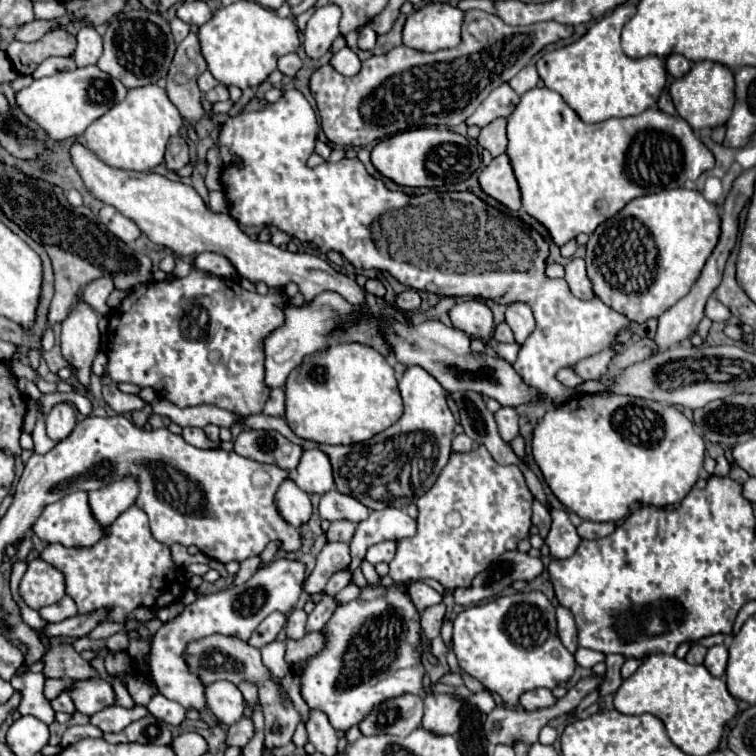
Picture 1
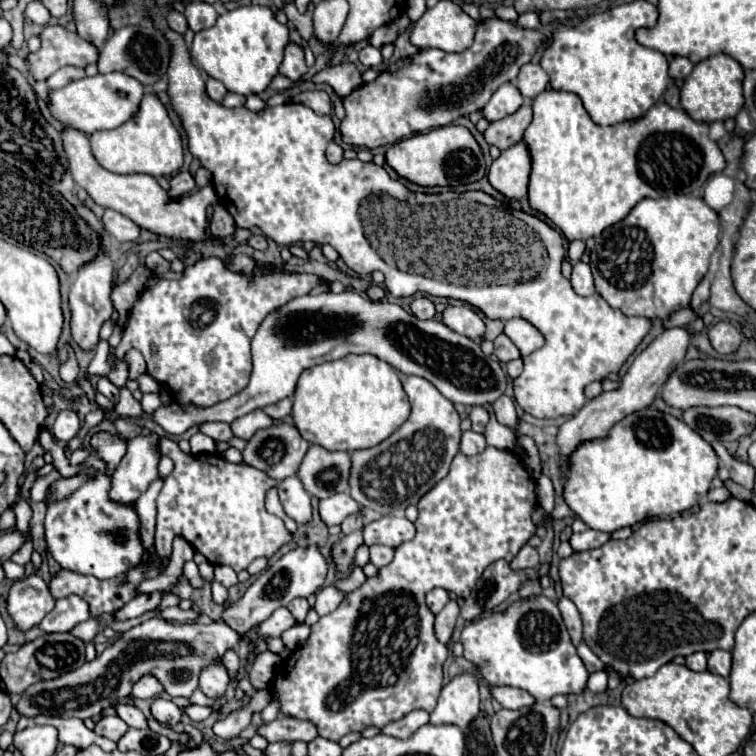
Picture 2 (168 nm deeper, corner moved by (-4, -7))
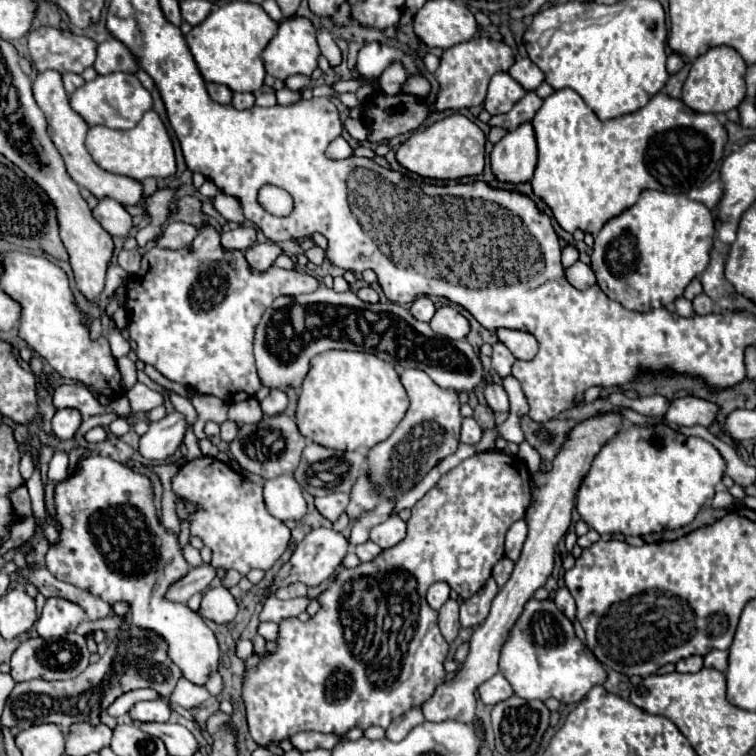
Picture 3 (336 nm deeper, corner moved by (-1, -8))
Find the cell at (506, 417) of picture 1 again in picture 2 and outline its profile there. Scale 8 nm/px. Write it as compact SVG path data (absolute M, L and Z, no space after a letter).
M500 396L500 398L492 404L492 408L494 408L494 414L496 414L496 418L498 418L500 424L506 424L506 426L510 426L510 428L516 426L518 416L516 416L516 408L514 408L514 400L512 400L512 398Z

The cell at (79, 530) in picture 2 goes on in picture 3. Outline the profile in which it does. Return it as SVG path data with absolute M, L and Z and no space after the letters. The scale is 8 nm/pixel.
M89 455L81 459L75 471L55 483L55 519L61 525L59 541L49 545L47 551L47 569L61 581L71 583L75 587L87 589L89 593L101 597L105 603L113 605L115 601L129 601L131 619L137 627L151 629L159 633L169 645L169 657L183 671L183 677L193 685L205 685L209 675L219 669L219 645L215 633L203 623L199 613L191 611L187 603L169 603L165 599L165 591L171 583L181 579L189 565L183 559L177 537L169 533L155 517L153 507L153 489L151 481L133 473L123 463L117 463L109 457Z

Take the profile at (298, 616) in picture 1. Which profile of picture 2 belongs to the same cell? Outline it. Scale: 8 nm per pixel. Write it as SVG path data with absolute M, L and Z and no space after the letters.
M296 598L296 600L292 600L292 602L288 604L288 610L296 616L296 622L304 622L310 606L308 606L308 600L306 600L306 598Z

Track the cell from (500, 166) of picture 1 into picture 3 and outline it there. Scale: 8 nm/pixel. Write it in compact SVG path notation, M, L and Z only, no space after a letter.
M531 123L507 133L491 151L491 171L501 183L527 183L537 163L537 145Z

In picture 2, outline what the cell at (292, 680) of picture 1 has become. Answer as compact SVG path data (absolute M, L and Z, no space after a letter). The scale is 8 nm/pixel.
M280 716L270 724L262 724L258 734L262 734L268 742L312 742L318 732L314 728L314 724L308 724L306 720L296 720L296 718L286 718Z

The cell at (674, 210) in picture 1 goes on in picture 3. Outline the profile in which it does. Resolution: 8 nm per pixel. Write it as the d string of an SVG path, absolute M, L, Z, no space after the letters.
M643 191L639 201L605 223L595 237L591 269L603 293L629 311L671 307L685 287L709 265L713 213L687 195Z

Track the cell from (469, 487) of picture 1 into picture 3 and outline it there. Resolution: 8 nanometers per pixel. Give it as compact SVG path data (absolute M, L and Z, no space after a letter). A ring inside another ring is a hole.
M491 449L491 451L481 451L481 453L475 453L471 457L467 457L465 461L461 461L461 465L457 469L453 469L447 477L443 477L443 487L441 487L441 481L429 489L417 503L415 507L411 509L411 519L407 521L407 537L397 543L395 547L391 549L385 549L381 555L377 555L373 561L369 563L361 563L359 567L355 569L341 569L337 579L331 583L331 587L327 591L323 591L319 595L319 603L321 603L321 609L315 617L311 617L307 623L301 623L297 617L295 619L285 619L279 623L279 637L277 637L277 651L275 653L269 653L265 655L263 659L259 657L249 657L245 661L245 681L243 681L243 701L245 701L245 709L247 709L247 723L249 723L249 733L251 737L255 739L257 745L269 745L271 741L281 741L281 739L289 739L293 733L299 733L299 731L319 731L319 733L347 733L349 729L353 727L359 727L359 729L367 729L371 725L379 725L383 729L389 727L389 723L401 715L405 715L409 709L415 709L415 707L421 707L425 701L429 701L429 697L433 695L433 689L437 689L437 685L441 685L447 677L445 673L445 657L447 657L447 651L449 651L449 645L447 641L441 637L439 633L439 627L437 627L437 611L433 611L427 601L425 601L425 593L429 589L429 585L437 583L437 581L445 581L453 591L457 591L461 597L469 599L473 593L477 593L481 589L481 585L491 577L491 569L493 565L505 555L503 551L503 543L505 543L505 533L507 529L525 517L525 509L529 507L529 497L531 497L531 475L527 471L525 465L519 463L519 459L511 457L511 455L505 455L497 449ZM455 475L453 479L453 489L447 491L445 489L445 483L447 479Z

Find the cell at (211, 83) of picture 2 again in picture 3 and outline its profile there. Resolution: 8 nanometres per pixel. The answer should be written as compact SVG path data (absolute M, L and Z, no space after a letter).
M207 83L207 93L209 93L209 97L211 97L213 101L217 101L217 103L221 103L221 105L231 103L231 95L233 95L233 91L231 91L229 87L219 85L219 83Z

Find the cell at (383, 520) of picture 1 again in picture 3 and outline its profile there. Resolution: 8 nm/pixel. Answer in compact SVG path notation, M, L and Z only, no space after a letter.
M391 515L387 521L373 527L369 537L381 549L395 547L397 543L401 543L405 539L405 521L399 515Z

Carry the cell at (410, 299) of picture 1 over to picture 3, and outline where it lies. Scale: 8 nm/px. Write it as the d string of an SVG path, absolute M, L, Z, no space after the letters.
M417 297L413 303L411 303L411 315L419 321L431 321L431 317L435 315L435 305L429 297Z

